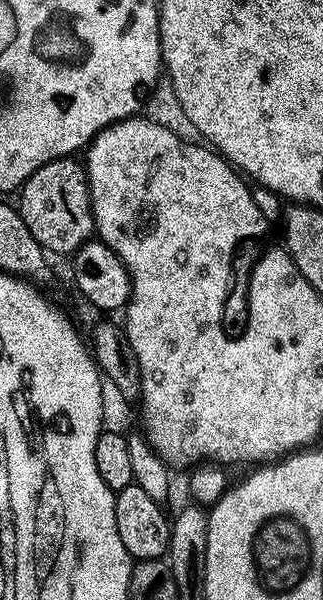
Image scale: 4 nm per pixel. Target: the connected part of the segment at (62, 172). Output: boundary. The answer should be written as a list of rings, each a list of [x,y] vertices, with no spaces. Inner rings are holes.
[[[78,158],[55,159],[37,169],[24,181],[18,192],[19,216],[25,221],[29,233],[40,247],[48,252],[56,251],[64,257],[70,256],[92,238],[95,231],[95,215],[91,212],[91,189],[87,185],[87,172]]]

